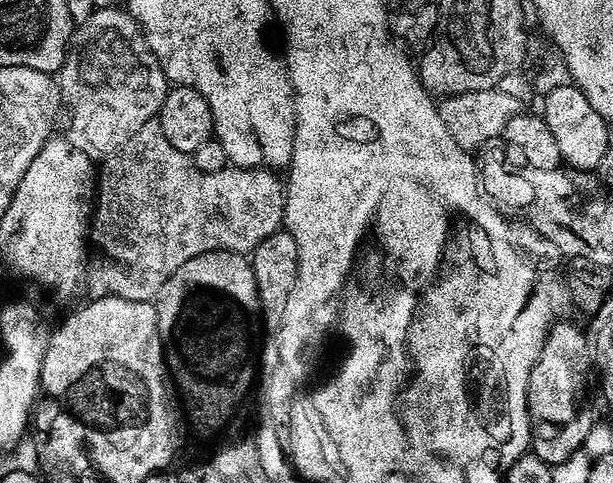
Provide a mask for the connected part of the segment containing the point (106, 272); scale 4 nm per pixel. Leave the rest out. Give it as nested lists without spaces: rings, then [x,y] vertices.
[[[153,119],[142,123],[139,131],[134,131],[134,135],[130,135],[130,139],[126,139],[122,148],[117,149],[112,156],[103,158],[98,169],[96,200],[90,222],[90,256],[86,270],[86,289],[92,292],[89,294],[93,298],[121,297],[135,301],[152,301],[158,295],[162,283],[166,283],[166,279],[170,279],[170,275],[174,275],[174,271],[178,271],[178,267],[182,267],[182,263],[190,263],[190,259],[194,259],[206,251],[234,251],[235,253],[251,255],[258,247],[258,243],[262,243],[262,239],[281,232],[284,224],[284,191],[286,185],[281,178],[279,181],[275,176],[279,177],[268,167],[258,169],[229,167],[222,171],[203,173],[198,171],[198,167],[194,167],[189,154],[178,151],[178,147],[173,147],[170,144],[162,131],[159,120]]]

